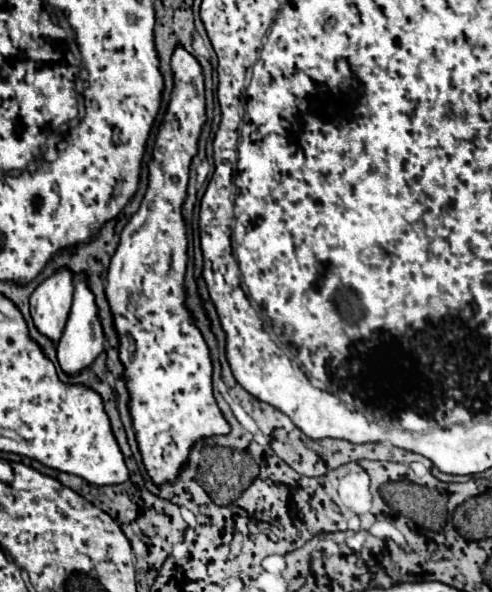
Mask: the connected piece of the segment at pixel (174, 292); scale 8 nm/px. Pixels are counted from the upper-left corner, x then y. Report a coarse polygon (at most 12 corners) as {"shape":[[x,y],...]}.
{"shape":[[181,46],[107,298],[155,484],[229,432],[185,308],[181,204],[205,122]]}

